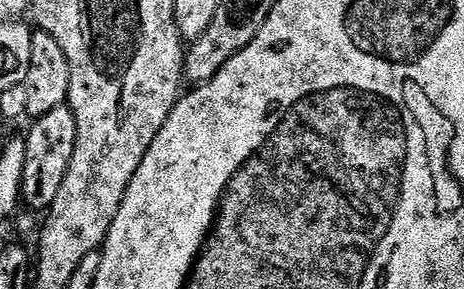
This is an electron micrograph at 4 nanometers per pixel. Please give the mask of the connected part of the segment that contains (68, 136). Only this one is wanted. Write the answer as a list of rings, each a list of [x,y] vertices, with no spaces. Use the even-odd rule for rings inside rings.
[[[67,105],[54,107],[47,115],[35,118],[24,137],[26,143],[26,168],[22,170],[20,199],[25,210],[43,214],[58,199],[62,179],[70,171],[70,159],[74,156],[74,143],[78,139],[78,123],[74,123],[74,111]]]

